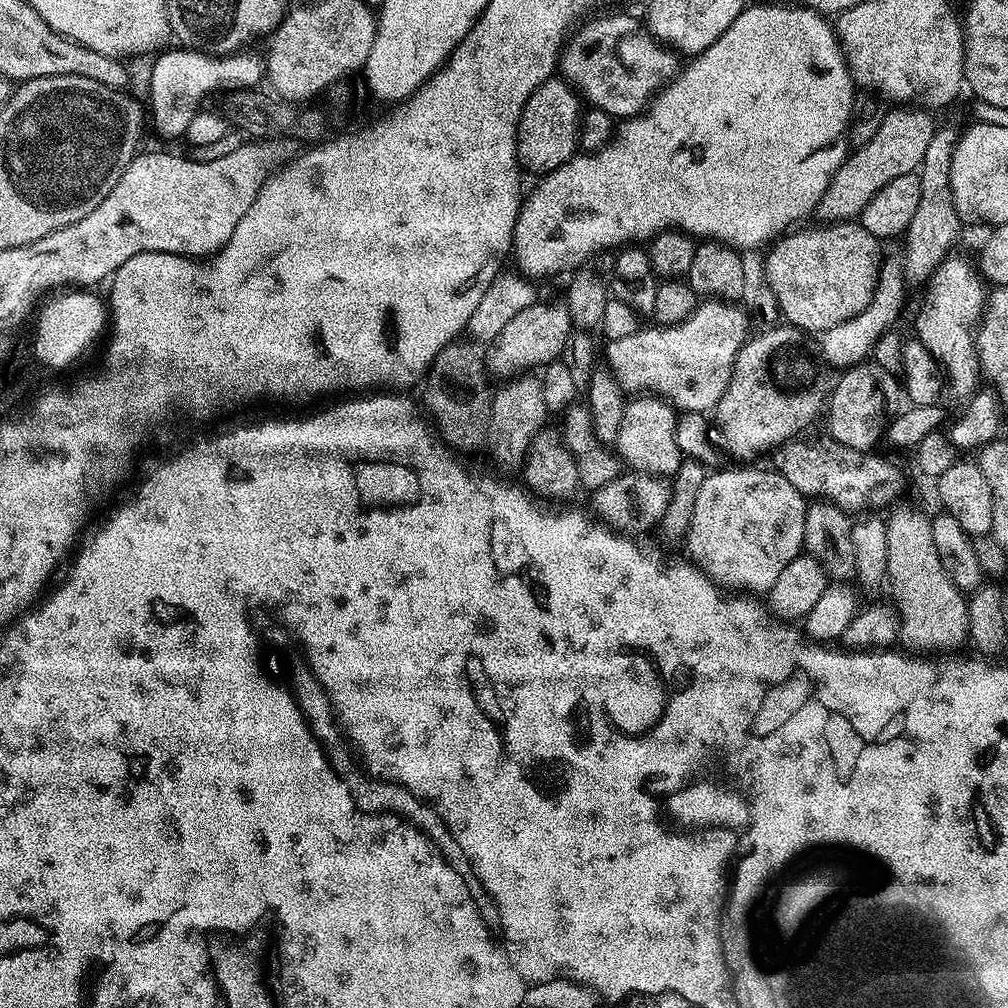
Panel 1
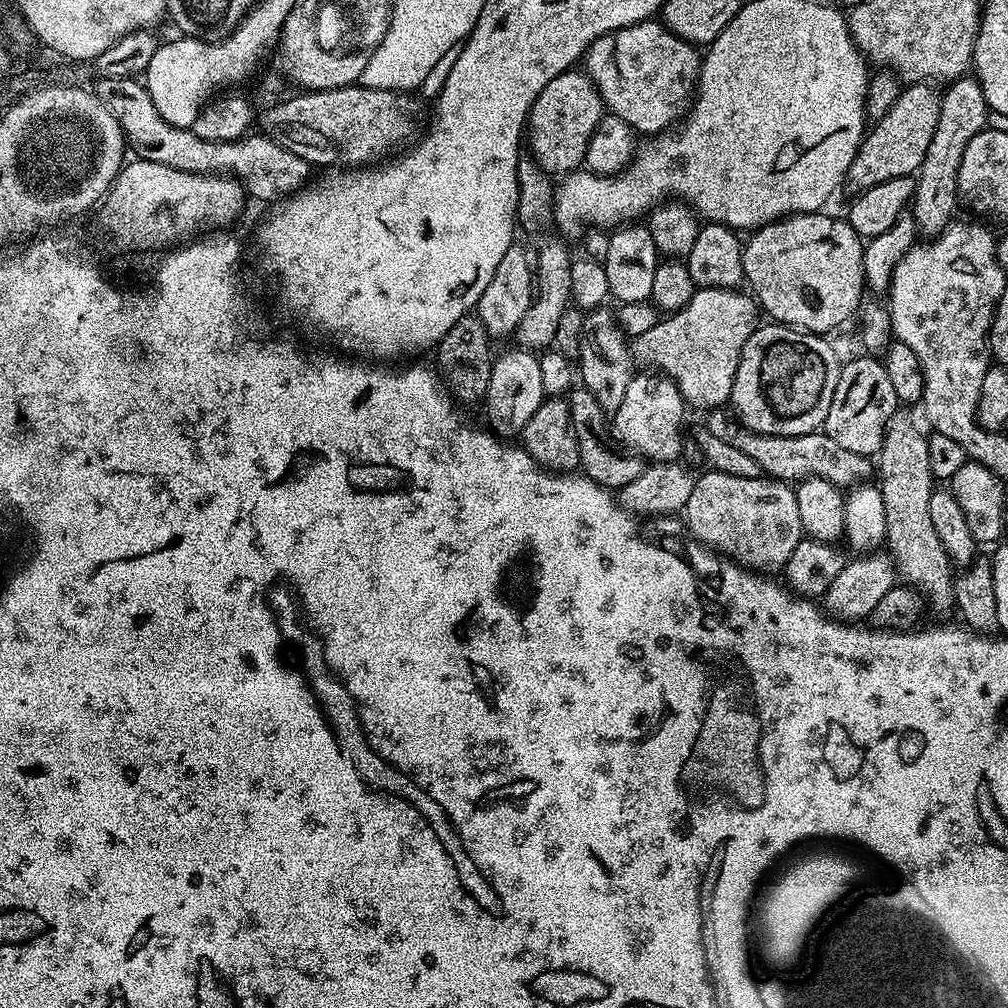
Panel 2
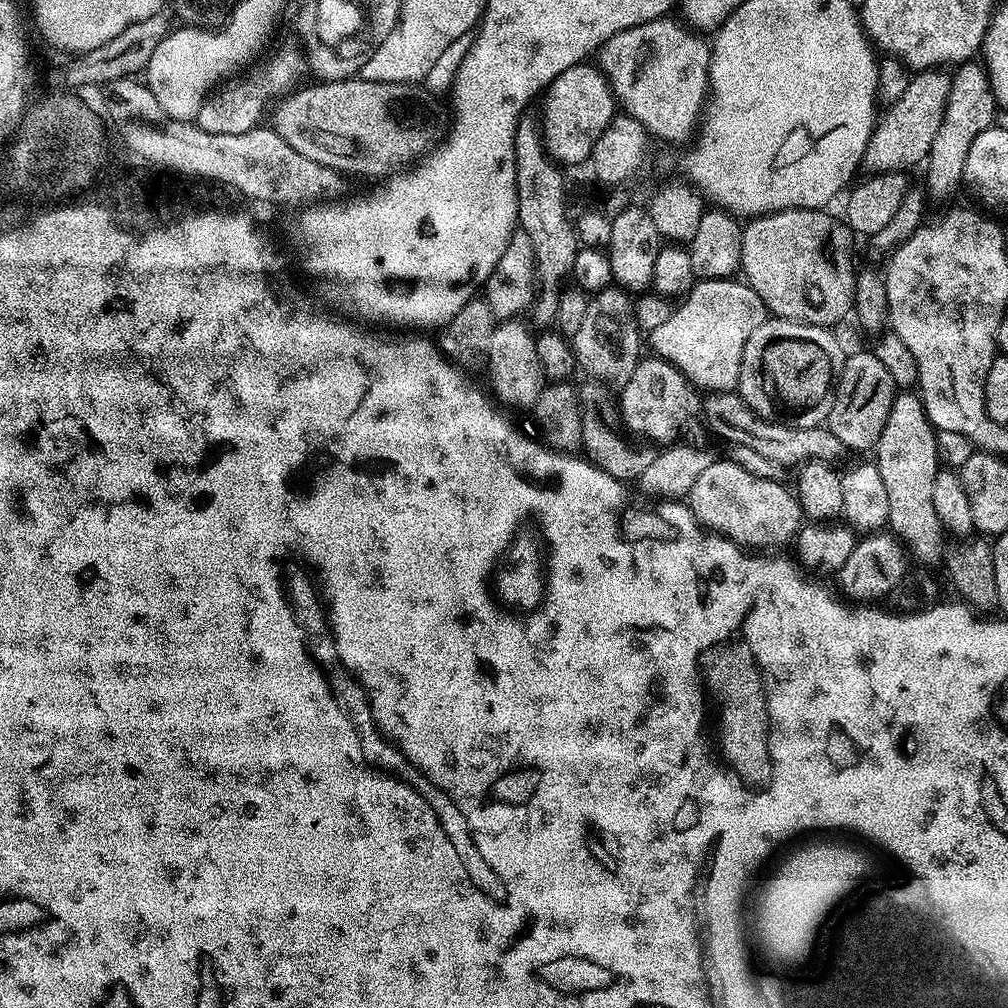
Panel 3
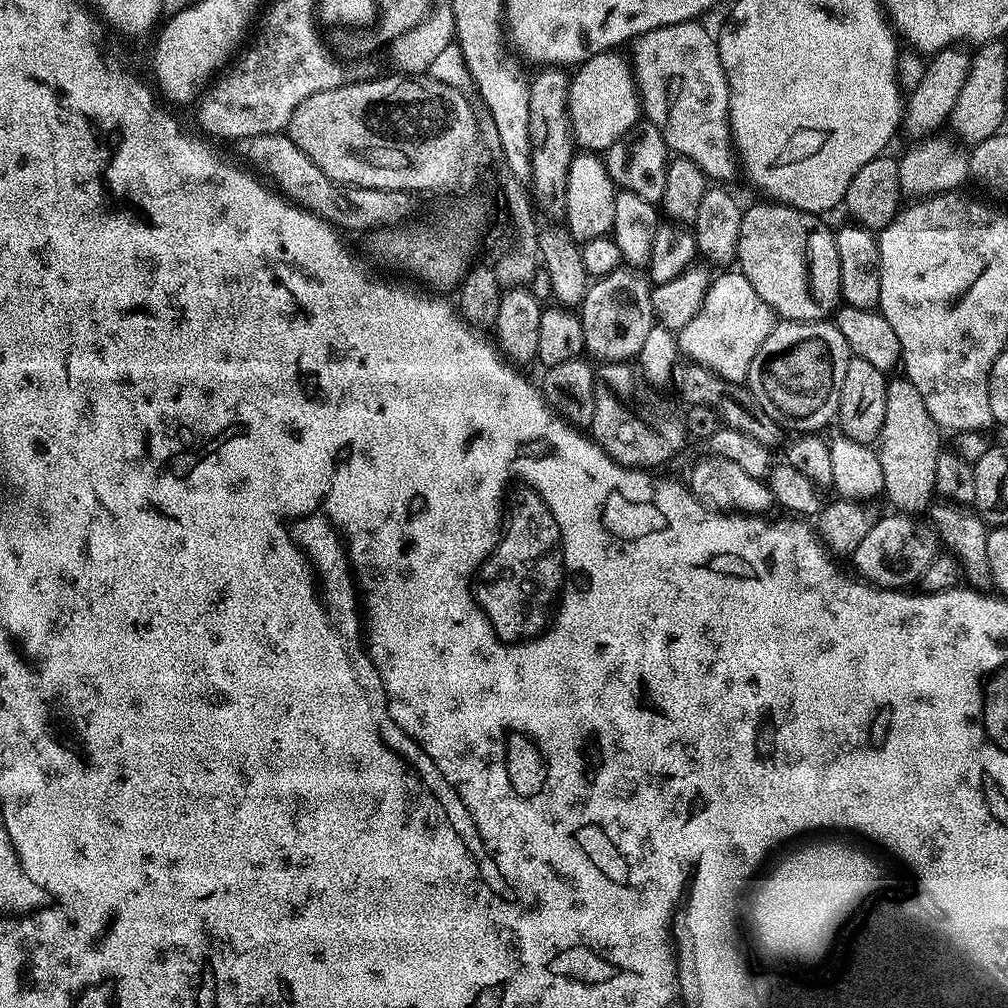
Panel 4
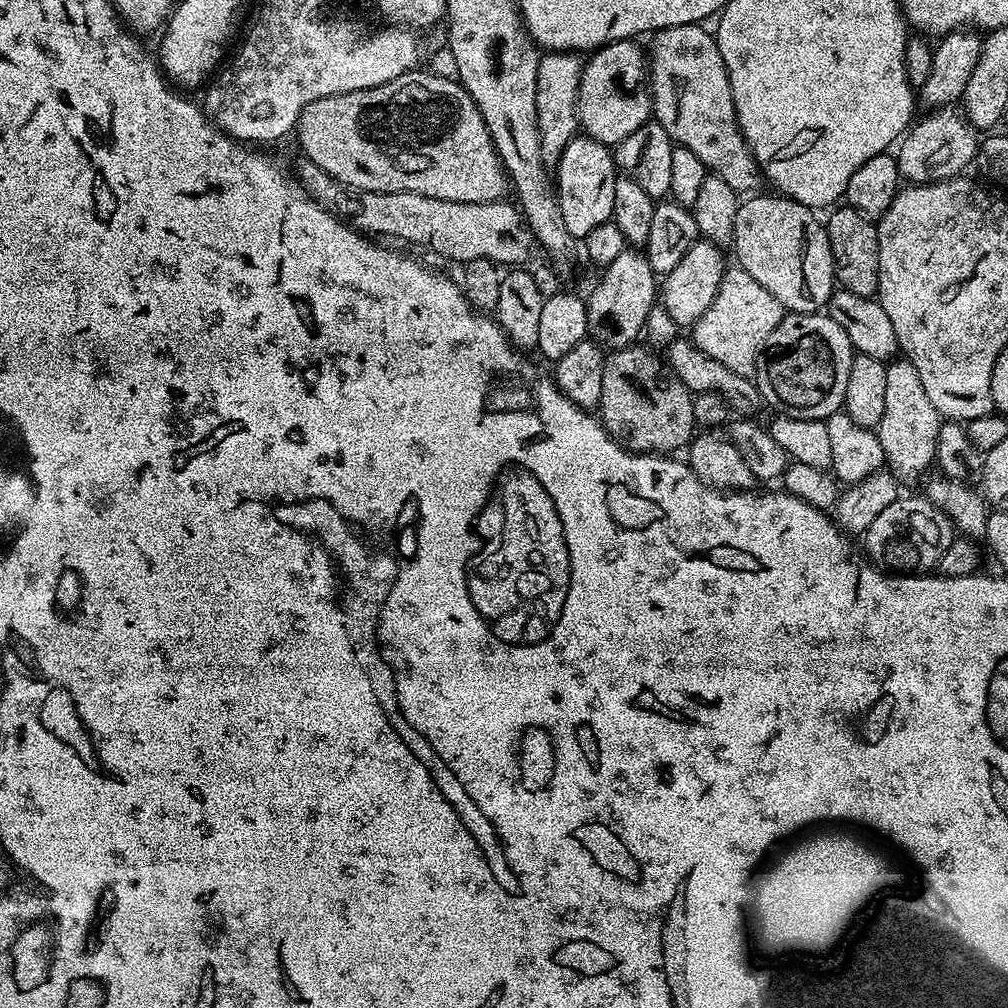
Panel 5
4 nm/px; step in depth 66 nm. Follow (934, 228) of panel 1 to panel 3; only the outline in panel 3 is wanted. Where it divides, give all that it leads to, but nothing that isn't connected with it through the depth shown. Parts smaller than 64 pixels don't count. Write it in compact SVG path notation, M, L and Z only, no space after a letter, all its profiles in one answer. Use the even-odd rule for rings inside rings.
M965 62L951 73L951 78L946 114L942 114L942 126L938 126L938 134L934 134L934 146L930 146L930 154L926 161L926 192L929 197L948 196L956 187L961 187L966 154L970 154L970 142L974 142L974 138L978 138L982 130L997 123L998 105L988 77L988 69L983 63Z

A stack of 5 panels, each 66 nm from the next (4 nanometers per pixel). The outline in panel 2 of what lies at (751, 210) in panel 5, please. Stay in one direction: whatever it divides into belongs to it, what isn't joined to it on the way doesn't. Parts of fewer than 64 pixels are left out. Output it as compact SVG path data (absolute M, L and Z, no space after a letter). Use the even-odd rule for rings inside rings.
M819 211L786 216L755 229L749 235L752 237L743 241L744 279L757 305L763 311L765 308L775 323L817 334L828 334L831 328L846 323L851 316L853 319L866 296L862 237L849 226L847 219L835 220L824 215L823 211Z

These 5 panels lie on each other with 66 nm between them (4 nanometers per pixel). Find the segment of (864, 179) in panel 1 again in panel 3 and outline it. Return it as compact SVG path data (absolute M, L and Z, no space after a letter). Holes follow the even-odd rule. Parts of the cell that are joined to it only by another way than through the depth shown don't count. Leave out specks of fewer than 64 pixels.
M920 70L913 75L906 94L902 94L898 102L887 105L885 112L888 113L877 119L876 129L864 151L863 167L868 168L869 173L907 173L908 168L927 161L930 146L934 146L934 134L938 134L938 126L942 126L942 114L946 114L951 82L951 75L944 70Z

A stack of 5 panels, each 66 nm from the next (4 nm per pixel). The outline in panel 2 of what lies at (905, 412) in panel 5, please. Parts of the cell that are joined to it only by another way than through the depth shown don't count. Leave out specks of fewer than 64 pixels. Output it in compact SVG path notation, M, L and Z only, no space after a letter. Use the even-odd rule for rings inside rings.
M897 410L885 428L884 440L878 453L878 487L882 494L882 502L886 505L886 551L896 563L899 579L905 585L916 589L924 596L927 607L936 612L953 611L956 599L952 589L954 565L948 559L938 533L934 530L934 521L930 518L930 494L934 490L932 471L930 470L930 450L926 448L927 435L903 411Z

